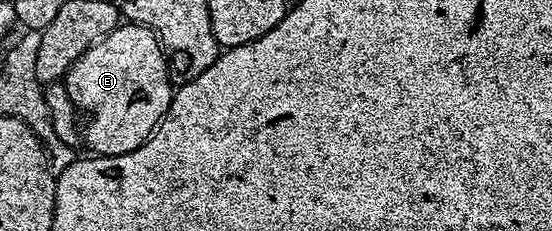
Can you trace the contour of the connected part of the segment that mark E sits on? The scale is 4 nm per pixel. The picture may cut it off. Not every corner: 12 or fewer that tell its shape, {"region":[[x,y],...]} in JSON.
{"region":[[119,24],[64,81],[103,158],[143,146],[175,92],[157,34]]}

